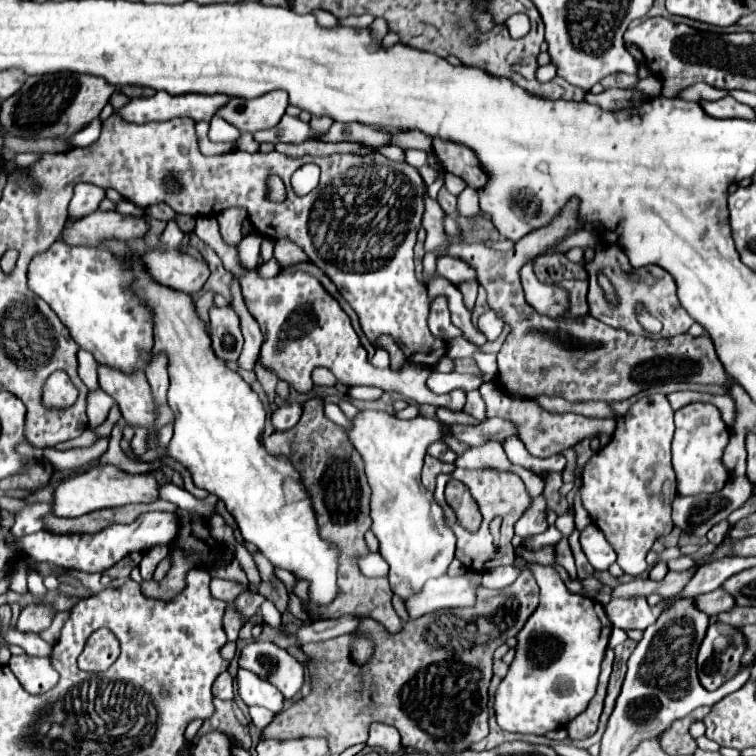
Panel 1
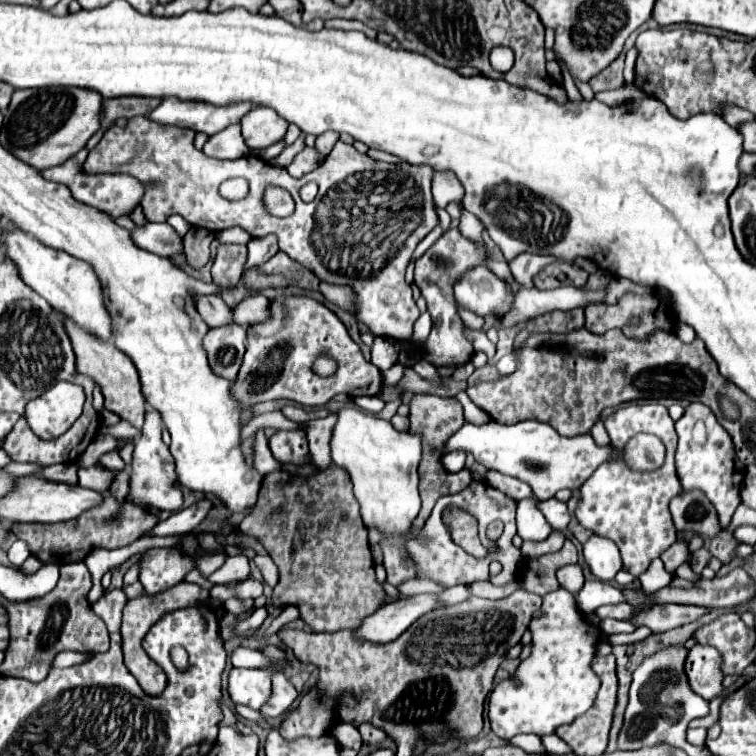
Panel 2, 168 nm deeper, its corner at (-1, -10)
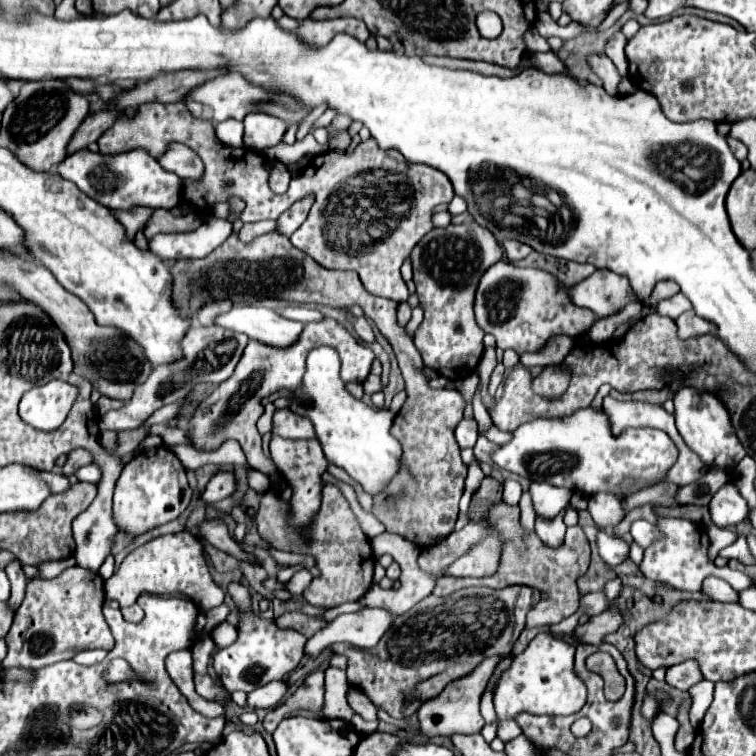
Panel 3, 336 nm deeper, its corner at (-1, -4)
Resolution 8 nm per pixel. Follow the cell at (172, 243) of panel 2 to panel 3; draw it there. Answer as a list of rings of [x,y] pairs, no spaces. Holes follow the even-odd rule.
[[[213,217],[211,221],[201,223],[195,231],[189,233],[169,233],[169,235],[161,233],[149,243],[149,247],[163,261],[205,257],[213,249],[217,249],[231,235],[231,231],[233,225],[229,221]]]

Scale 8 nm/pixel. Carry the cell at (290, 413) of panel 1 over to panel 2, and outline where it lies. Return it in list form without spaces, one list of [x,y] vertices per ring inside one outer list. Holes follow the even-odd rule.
[[[275,431],[269,439],[269,449],[275,459],[285,459],[285,463],[301,463],[307,449],[307,435],[305,431]]]

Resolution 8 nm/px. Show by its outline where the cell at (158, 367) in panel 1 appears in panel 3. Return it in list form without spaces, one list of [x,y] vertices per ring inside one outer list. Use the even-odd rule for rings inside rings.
[[[153,447],[145,453],[137,453],[123,467],[113,495],[113,521],[119,533],[139,537],[163,523],[177,519],[189,507],[191,495],[193,491],[187,483],[185,467],[181,461],[173,453],[167,453],[163,447]]]

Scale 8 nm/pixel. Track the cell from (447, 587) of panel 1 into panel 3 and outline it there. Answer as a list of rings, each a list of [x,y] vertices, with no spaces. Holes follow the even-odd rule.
[[[361,609],[357,613],[343,613],[329,621],[321,631],[305,643],[305,655],[317,659],[327,647],[335,643],[353,643],[357,647],[373,647],[391,625],[389,613],[383,609]]]

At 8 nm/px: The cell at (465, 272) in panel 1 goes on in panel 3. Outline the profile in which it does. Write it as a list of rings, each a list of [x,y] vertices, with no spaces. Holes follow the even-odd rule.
[[[509,261],[495,263],[481,277],[475,299],[475,317],[479,327],[497,339],[499,349],[513,349],[519,355],[525,351],[541,351],[553,335],[585,335],[597,321],[589,309],[573,305],[567,289],[555,275],[537,267],[517,267]]]

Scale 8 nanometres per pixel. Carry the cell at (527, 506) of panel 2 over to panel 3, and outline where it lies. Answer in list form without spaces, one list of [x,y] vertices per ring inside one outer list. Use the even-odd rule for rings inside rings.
[[[531,483],[529,491],[533,497],[537,515],[541,515],[545,519],[555,517],[561,509],[569,507],[569,499],[573,495],[573,491],[569,491],[565,487],[555,487],[549,483]]]

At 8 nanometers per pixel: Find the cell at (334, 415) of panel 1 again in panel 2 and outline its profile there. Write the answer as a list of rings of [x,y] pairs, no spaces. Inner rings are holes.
[[[273,411],[273,413],[263,413],[257,415],[249,421],[249,425],[245,425],[241,430],[242,442],[253,435],[257,429],[265,429],[265,427],[273,427],[273,429],[301,429],[301,423],[289,421],[281,411]]]

